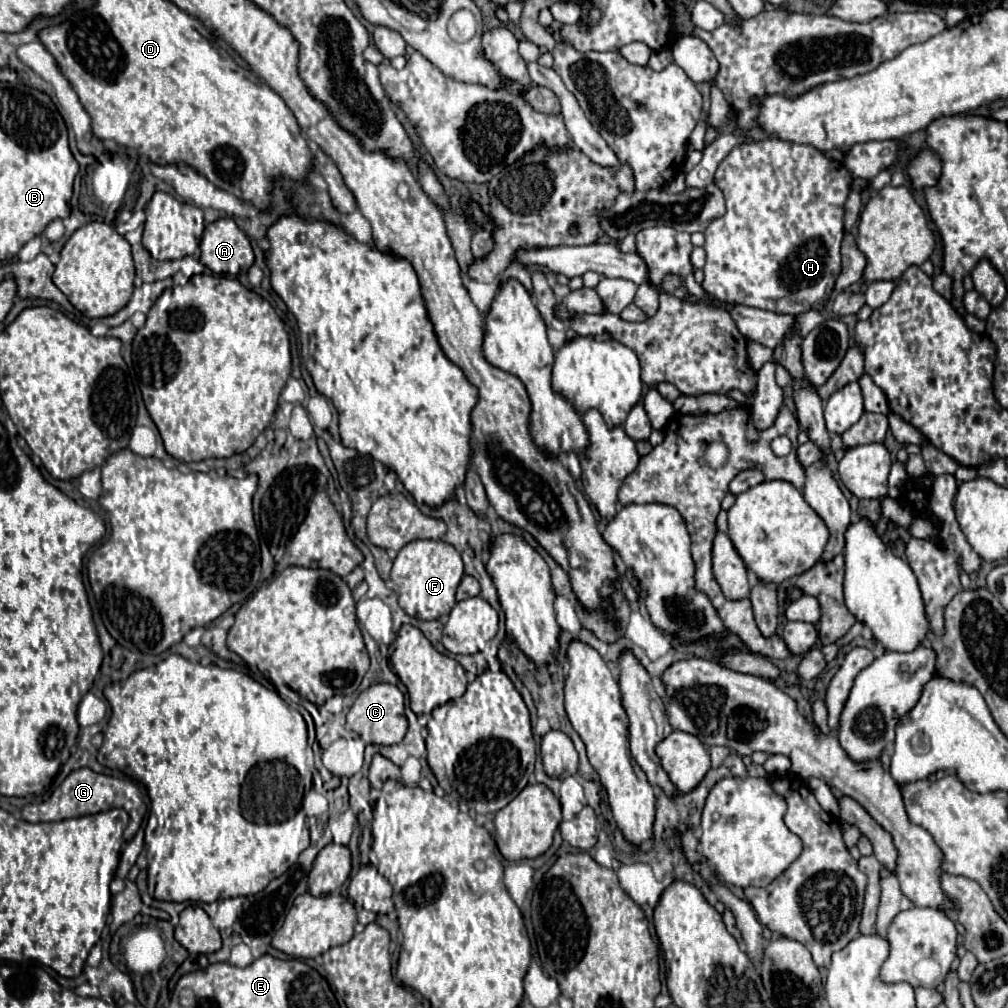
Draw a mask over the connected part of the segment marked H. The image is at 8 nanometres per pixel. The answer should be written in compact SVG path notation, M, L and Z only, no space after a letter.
M763 139L759 143L741 143L741 145L733 147L729 151L729 155L719 163L717 173L715 173L715 185L725 195L727 211L723 217L713 219L709 223L709 227L705 229L705 245L703 247L707 251L707 263L703 267L703 271L705 271L703 289L721 301L767 309L767 311L775 311L775 313L803 313L813 307L825 309L825 303L831 297L831 291L835 285L835 277L839 275L839 241L843 239L843 205L845 205L847 195L851 191L851 179L853 177L851 177L849 169L841 161L833 161L833 159L825 157L819 149L815 149L811 145L787 145L787 141Z

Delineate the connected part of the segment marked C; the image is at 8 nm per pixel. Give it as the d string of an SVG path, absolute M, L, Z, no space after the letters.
M377 683L371 685L369 689L365 689L357 701L353 703L353 707L347 713L347 729L359 733L359 737L365 743L373 743L373 745L395 745L401 743L401 739L407 733L407 717L403 715L405 711L405 699L403 693L389 683Z

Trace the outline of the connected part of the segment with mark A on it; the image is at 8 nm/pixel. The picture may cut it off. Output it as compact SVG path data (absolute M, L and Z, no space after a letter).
M231 217L209 223L201 237L199 261L217 275L245 273L255 257L245 233L235 225Z

